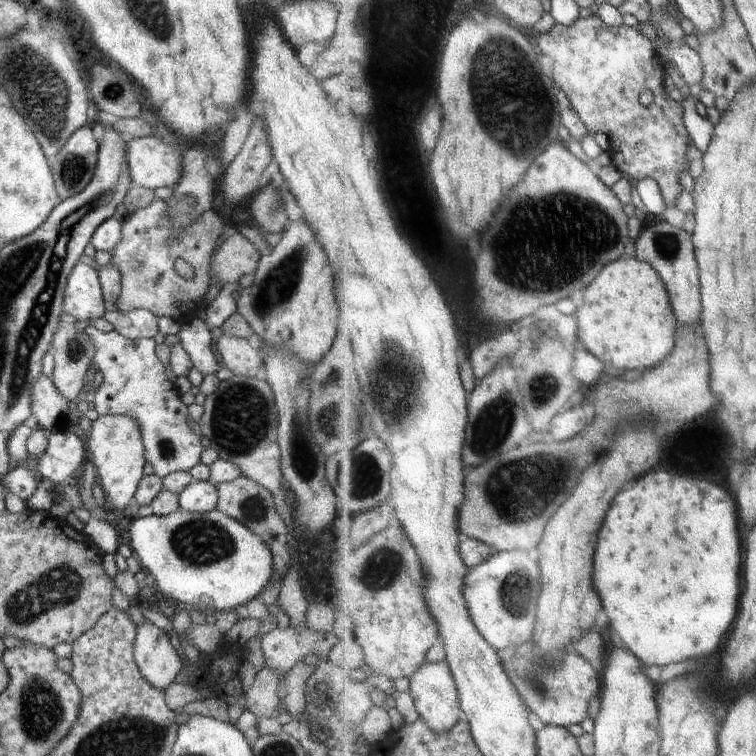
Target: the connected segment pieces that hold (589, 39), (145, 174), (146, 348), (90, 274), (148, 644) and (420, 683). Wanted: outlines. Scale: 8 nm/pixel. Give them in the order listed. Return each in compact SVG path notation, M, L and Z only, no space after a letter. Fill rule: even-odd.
M594 14L580 20L572 26L556 24L547 33L536 35L538 46L544 54L555 60L554 78L559 88L568 96L572 107L580 118L588 125L591 134L605 132L610 138L610 149L615 166L623 176L635 178L638 181L646 177L655 178L663 188L663 193L670 206L676 206L678 197L684 191L680 182L680 174L690 166L689 146L692 136L685 121L685 108L681 102L666 102L667 66L665 59L648 36L640 29L627 25L611 27ZM650 88L654 94L654 102L644 106L642 92Z
M156 135L127 140L127 165L134 184L152 189L173 189L183 173L183 158L174 143Z
M88 325L84 332L94 345L92 363L102 372L101 385L89 394L95 411L99 415L129 414L138 421L145 459L152 464L154 474L164 478L176 471L188 473L201 462L205 441L188 421L187 406L156 357L154 339L129 339L115 330L103 333L92 325Z
M78 261L68 275L63 296L63 312L77 321L91 322L107 310L103 301L99 271Z
M150 621L137 626L133 657L142 676L163 691L184 668L169 636Z
M448 660L434 664L426 662L418 674L415 674L410 680L410 691L414 695L419 713L428 721L433 731L442 734L449 733L465 719L461 691Z

